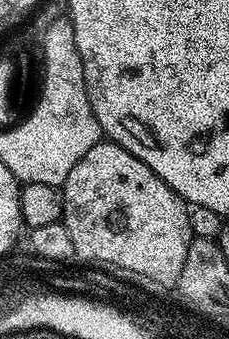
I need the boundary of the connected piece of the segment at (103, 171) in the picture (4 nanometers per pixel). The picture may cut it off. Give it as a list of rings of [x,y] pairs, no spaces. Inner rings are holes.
[[[100,140],[95,146],[88,148],[88,152],[84,152],[84,156],[78,161],[76,168],[72,168],[72,172],[68,172],[66,181],[62,183],[60,189],[62,191],[61,222],[68,228],[68,236],[72,236],[72,246],[76,253],[81,252],[85,258],[101,259],[102,262],[116,262],[119,265],[129,266],[130,269],[138,270],[139,273],[149,274],[151,278],[157,278],[159,282],[173,282],[174,278],[178,277],[182,258],[188,257],[188,244],[192,237],[190,232],[190,206],[173,188],[164,184],[164,180],[160,180],[160,176],[156,176],[156,172],[152,172],[152,168],[148,168],[148,164],[144,164],[139,158],[132,156],[132,152],[128,152],[116,142]]]

